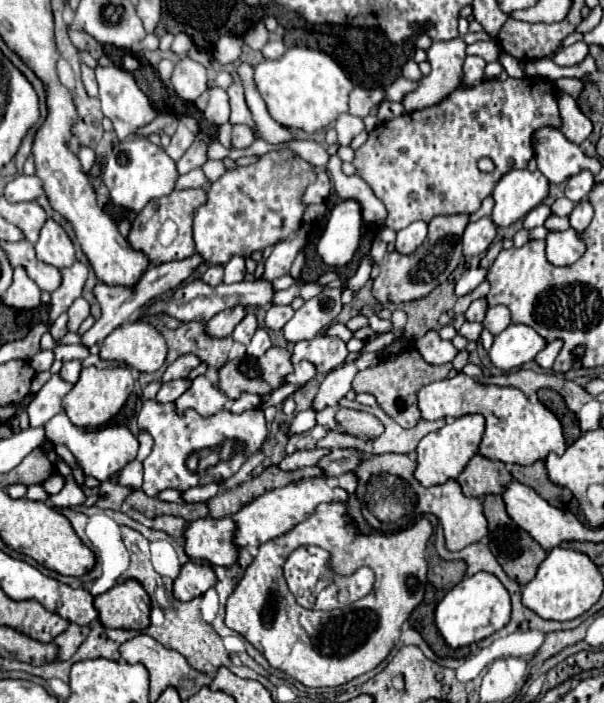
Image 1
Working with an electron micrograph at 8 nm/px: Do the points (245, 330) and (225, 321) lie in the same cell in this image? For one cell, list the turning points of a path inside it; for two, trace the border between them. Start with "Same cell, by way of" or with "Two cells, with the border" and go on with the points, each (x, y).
Two cells, with the border (231, 337), (232, 332), (234, 332), (236, 326), (238, 326), (238, 324), (242, 322), (243, 317), (246, 317), (247, 312)

